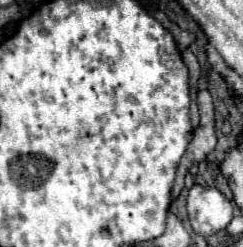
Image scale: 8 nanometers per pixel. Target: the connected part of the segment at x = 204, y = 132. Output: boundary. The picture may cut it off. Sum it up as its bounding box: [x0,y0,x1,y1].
[186,90,216,164]

